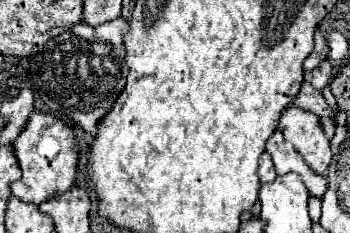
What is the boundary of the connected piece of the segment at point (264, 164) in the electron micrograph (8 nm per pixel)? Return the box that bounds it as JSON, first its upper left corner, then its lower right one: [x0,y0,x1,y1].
[259,151,277,183]

